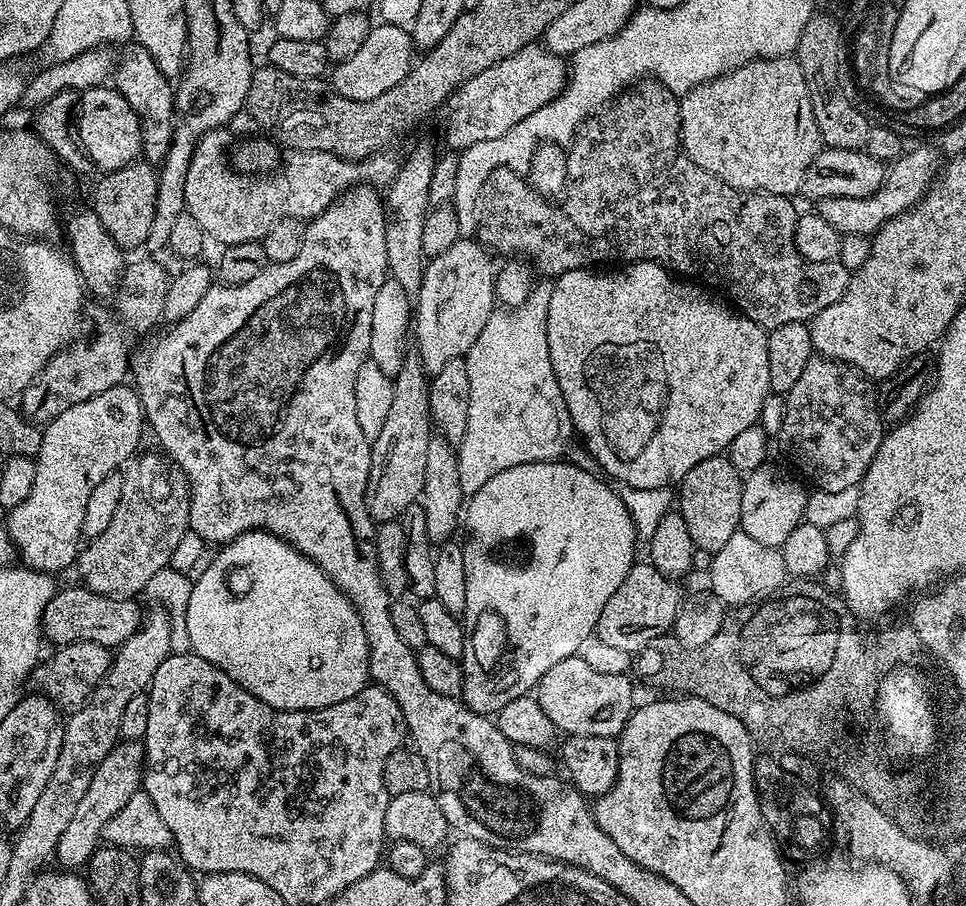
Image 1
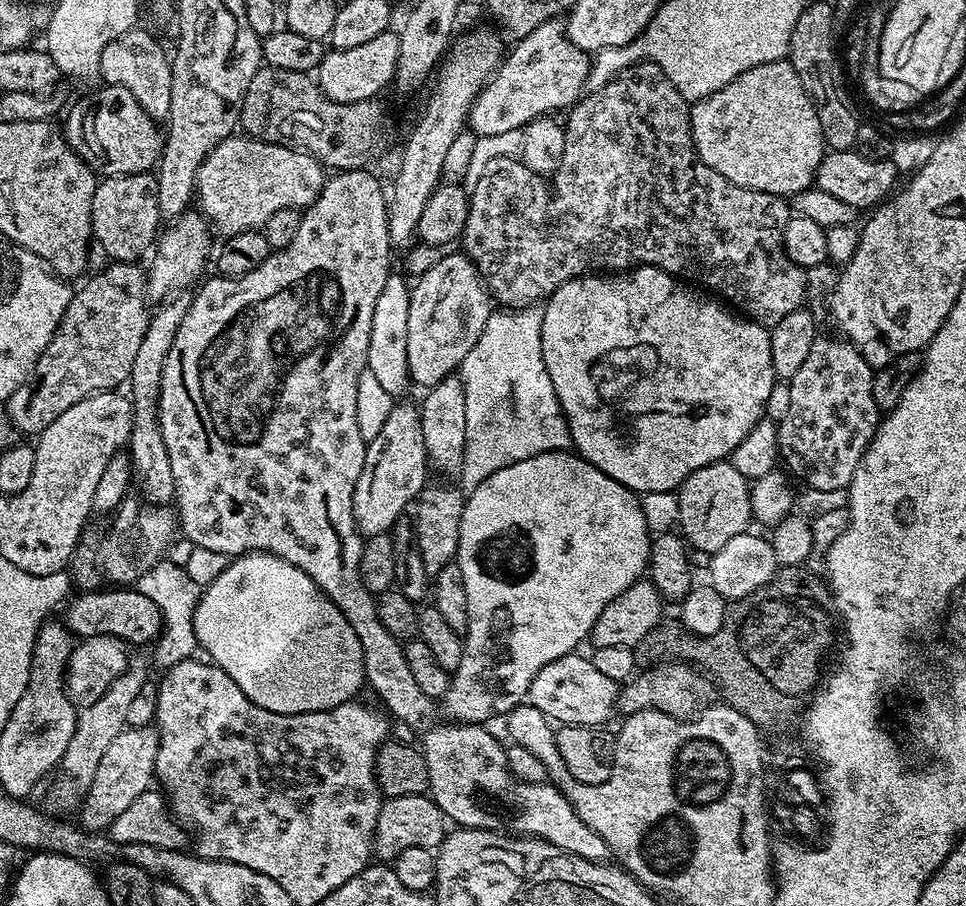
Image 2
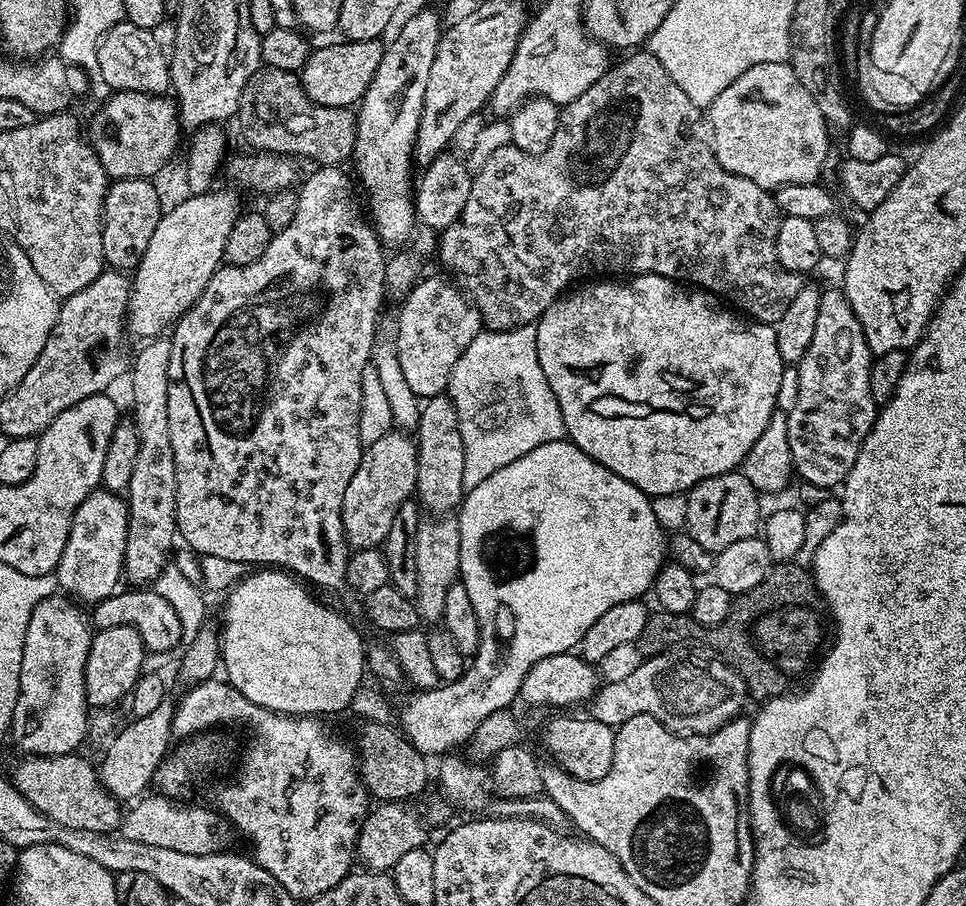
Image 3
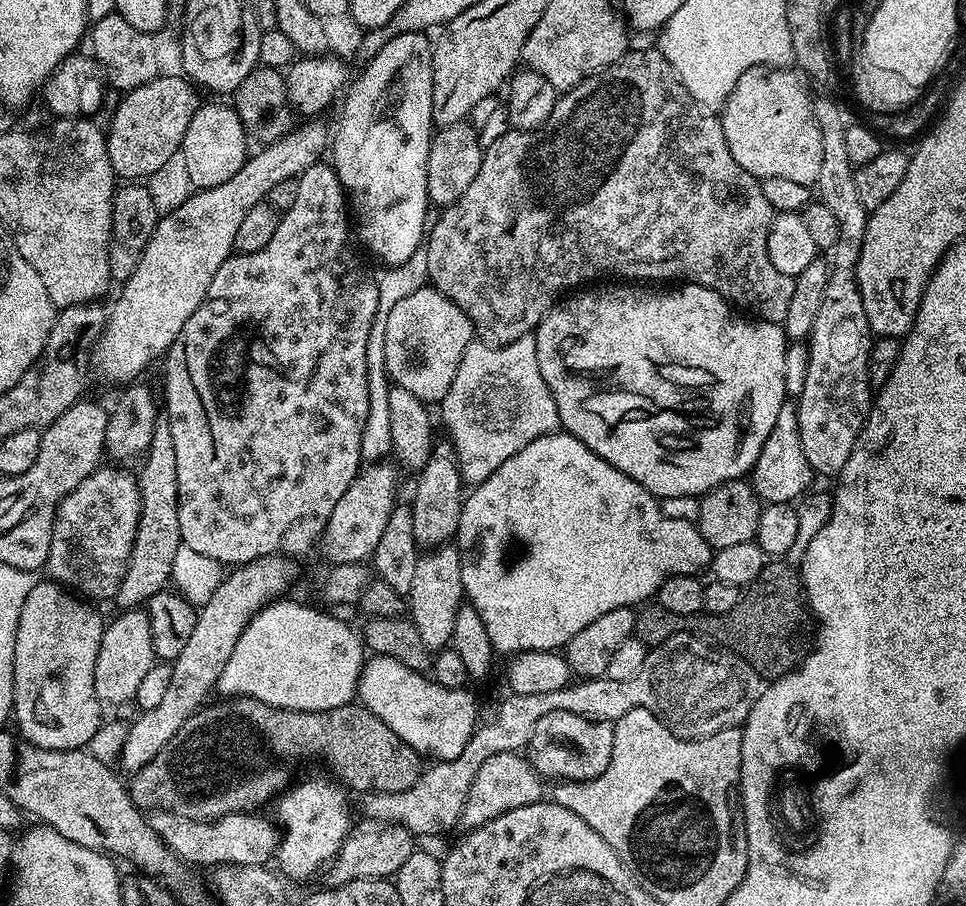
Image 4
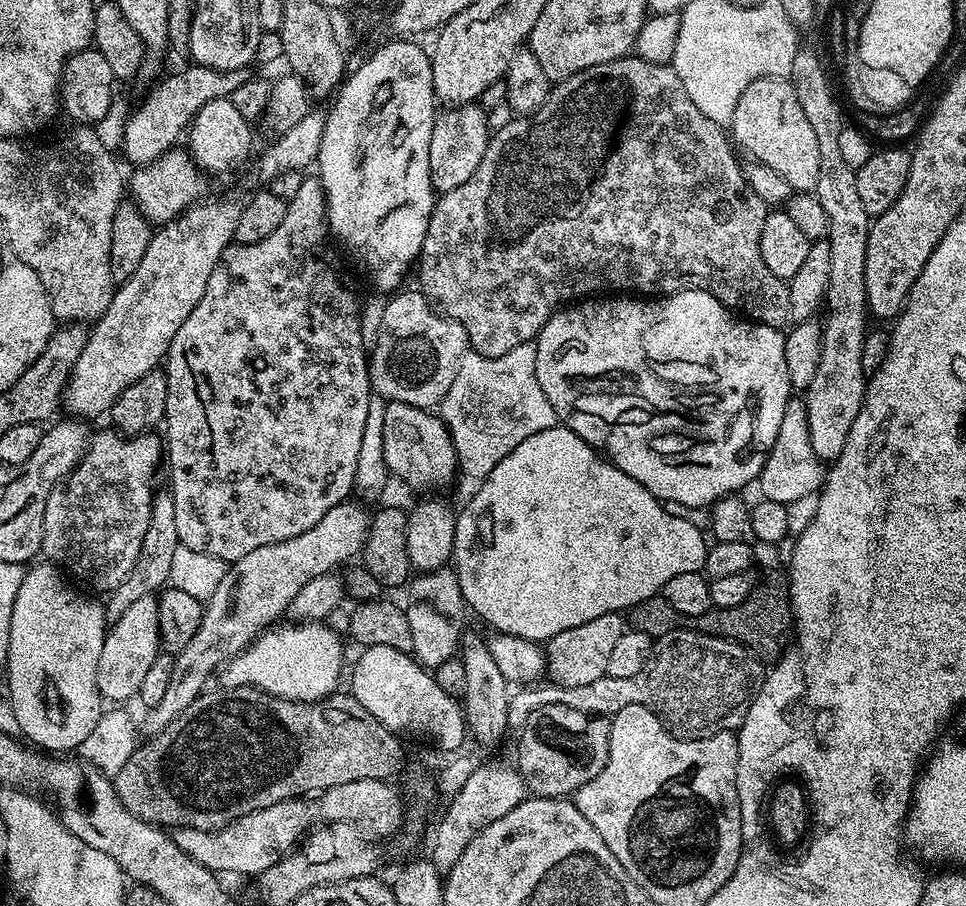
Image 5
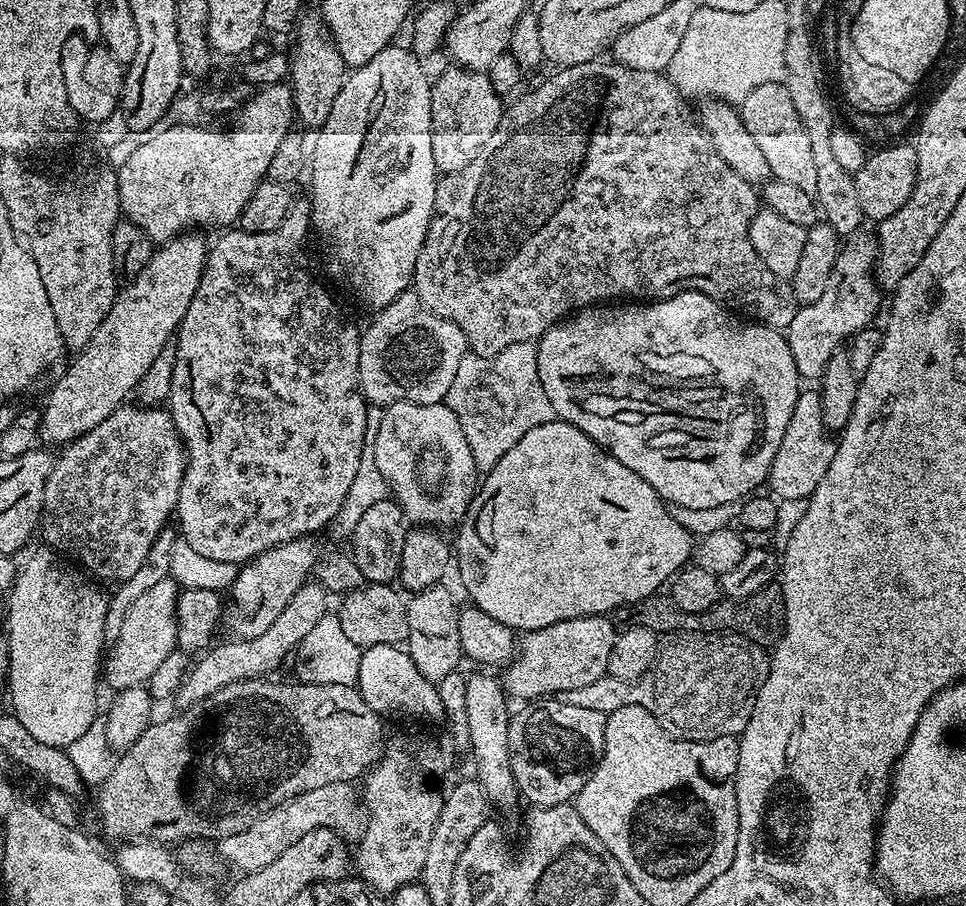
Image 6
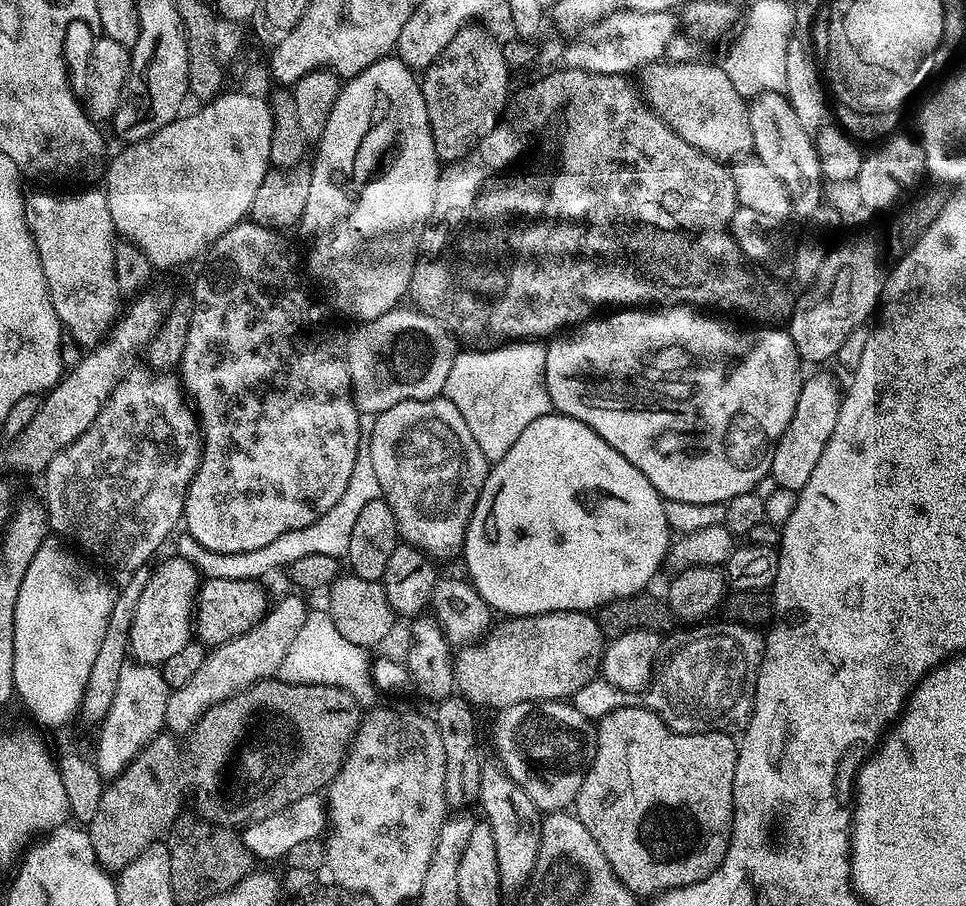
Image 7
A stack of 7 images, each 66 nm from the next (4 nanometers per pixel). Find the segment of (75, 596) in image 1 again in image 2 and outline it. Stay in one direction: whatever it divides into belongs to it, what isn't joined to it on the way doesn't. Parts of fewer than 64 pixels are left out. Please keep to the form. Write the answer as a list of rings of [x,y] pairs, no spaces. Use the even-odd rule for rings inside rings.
[[[112,586],[109,589],[109,592],[84,590],[76,594],[80,596],[73,595],[67,601],[68,613],[62,620],[73,637],[113,636],[132,646],[135,644],[148,646],[161,639],[161,632],[165,628],[163,614],[150,600],[147,591],[135,592],[137,589],[132,586]]]

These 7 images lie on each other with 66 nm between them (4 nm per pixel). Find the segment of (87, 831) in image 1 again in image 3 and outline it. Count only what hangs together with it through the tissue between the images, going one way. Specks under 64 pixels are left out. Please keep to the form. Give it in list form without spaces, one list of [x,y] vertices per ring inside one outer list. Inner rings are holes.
[[[165,702],[162,706],[158,706],[158,710],[154,710],[154,714],[129,719],[129,724],[107,741],[109,742],[108,749],[104,752],[104,761],[99,761],[98,771],[101,780],[117,800],[132,802],[149,791],[150,785],[155,781],[158,766],[165,756],[169,755],[170,745],[174,740],[172,735],[173,711],[173,705]]]

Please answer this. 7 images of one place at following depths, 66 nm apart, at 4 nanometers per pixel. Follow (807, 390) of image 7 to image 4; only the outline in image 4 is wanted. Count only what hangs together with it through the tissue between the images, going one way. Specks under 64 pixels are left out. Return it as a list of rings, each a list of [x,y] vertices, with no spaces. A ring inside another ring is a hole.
[[[785,402],[782,410],[778,410],[778,422],[774,422],[774,430],[770,430],[770,438],[766,438],[766,446],[762,446],[758,462],[754,462],[750,473],[751,480],[751,491],[755,495],[757,492],[764,504],[792,504],[813,487],[814,473],[810,462],[806,462],[806,456],[802,454],[802,438],[798,434],[795,403]]]

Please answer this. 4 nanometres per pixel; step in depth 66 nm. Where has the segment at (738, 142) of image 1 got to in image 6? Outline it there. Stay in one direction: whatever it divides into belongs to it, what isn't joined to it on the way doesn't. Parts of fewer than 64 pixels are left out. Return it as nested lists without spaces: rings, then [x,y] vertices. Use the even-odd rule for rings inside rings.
[[[767,84],[758,86],[758,90],[750,90],[738,105],[738,111],[746,130],[750,130],[754,142],[762,149],[766,162],[770,162],[773,177],[790,182],[790,186],[798,186],[798,190],[815,193],[816,172],[810,151],[810,134],[806,134],[806,126],[802,126],[802,118],[798,118],[798,110],[794,110],[786,84]]]

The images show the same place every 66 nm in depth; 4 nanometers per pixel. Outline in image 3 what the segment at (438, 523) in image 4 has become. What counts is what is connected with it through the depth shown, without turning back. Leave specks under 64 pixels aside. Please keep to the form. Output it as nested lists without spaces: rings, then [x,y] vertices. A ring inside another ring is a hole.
[[[451,395],[429,396],[423,401],[420,421],[414,430],[416,441],[416,479],[415,499],[420,499],[428,514],[448,514],[463,504],[466,489],[462,482],[462,466],[466,466],[462,430],[459,426],[458,410]]]

